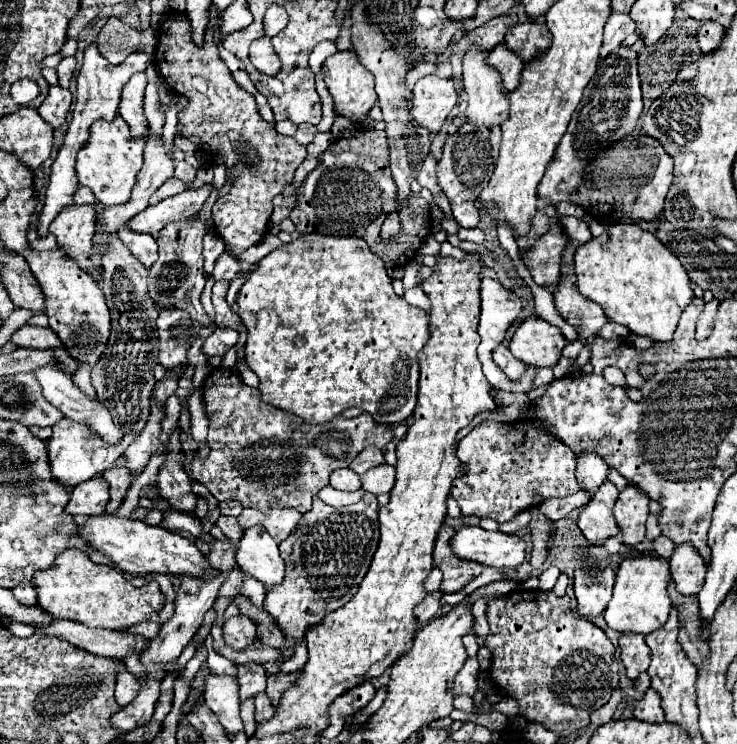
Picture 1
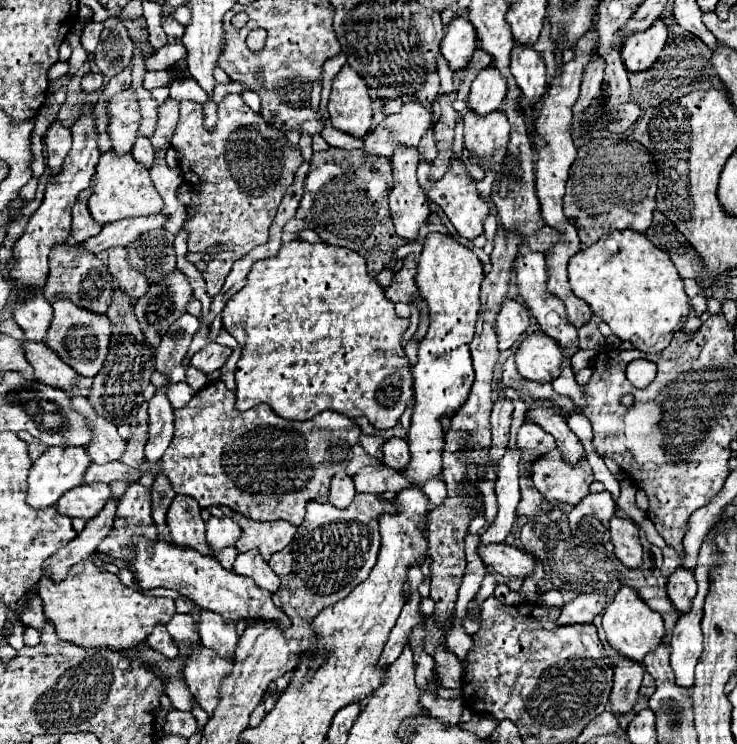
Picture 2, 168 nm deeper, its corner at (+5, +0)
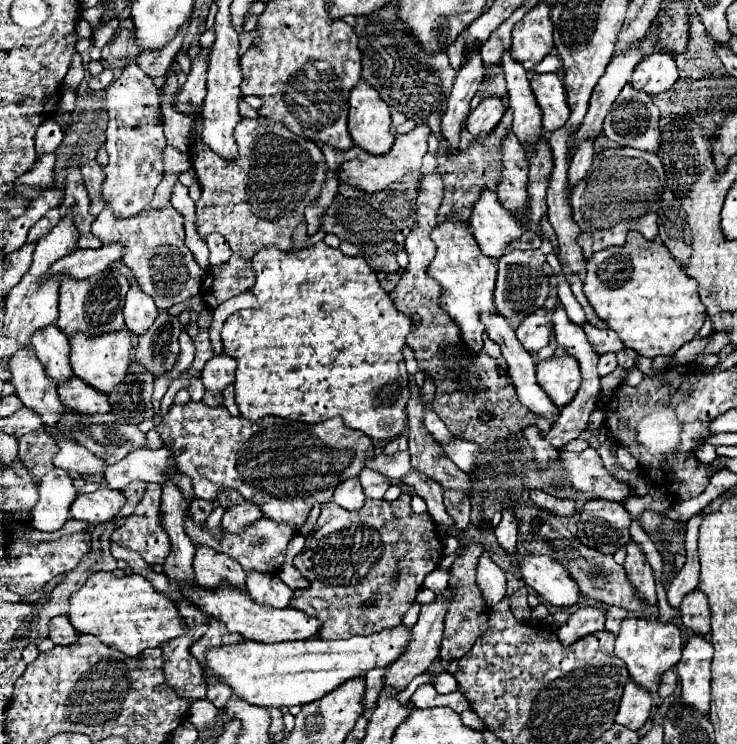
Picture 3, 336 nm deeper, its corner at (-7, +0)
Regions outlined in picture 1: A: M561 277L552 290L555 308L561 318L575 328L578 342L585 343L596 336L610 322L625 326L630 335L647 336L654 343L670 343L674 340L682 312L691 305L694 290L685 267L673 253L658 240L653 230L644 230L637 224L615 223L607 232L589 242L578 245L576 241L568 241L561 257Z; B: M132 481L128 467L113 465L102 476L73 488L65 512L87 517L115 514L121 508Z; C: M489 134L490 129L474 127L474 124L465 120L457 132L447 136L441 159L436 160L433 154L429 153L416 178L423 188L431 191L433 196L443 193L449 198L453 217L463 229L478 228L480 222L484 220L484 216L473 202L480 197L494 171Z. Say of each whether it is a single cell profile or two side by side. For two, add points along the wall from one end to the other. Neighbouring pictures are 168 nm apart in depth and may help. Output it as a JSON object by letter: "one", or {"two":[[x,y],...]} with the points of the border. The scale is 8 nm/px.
{"A":{"two":[[578,245],[573,255],[576,287],[583,295],[592,299],[600,307],[608,320]]},"B":{"two":[[102,476],[109,487],[109,499],[104,512]]},"C":{"two":[[438,160],[435,165],[435,175],[438,187],[442,192]]}}

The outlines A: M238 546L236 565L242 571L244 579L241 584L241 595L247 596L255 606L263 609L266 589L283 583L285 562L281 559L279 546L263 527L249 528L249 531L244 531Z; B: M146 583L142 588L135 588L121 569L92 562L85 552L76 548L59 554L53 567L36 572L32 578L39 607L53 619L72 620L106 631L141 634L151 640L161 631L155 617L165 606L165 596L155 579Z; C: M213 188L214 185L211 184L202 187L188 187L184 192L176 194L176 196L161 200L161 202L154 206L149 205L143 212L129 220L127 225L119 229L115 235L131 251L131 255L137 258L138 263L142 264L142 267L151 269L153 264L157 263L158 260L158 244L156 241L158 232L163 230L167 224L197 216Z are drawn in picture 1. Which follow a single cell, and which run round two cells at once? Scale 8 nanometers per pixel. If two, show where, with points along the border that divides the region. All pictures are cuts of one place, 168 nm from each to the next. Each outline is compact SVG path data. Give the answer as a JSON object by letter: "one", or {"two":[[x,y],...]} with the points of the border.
{"A":{"two":[[242,573],[244,572],[258,579],[266,588]]},"B":{"two":[[154,618],[140,621],[122,630]]},"C":{"two":[[125,225],[132,231],[149,233],[155,236]]}}

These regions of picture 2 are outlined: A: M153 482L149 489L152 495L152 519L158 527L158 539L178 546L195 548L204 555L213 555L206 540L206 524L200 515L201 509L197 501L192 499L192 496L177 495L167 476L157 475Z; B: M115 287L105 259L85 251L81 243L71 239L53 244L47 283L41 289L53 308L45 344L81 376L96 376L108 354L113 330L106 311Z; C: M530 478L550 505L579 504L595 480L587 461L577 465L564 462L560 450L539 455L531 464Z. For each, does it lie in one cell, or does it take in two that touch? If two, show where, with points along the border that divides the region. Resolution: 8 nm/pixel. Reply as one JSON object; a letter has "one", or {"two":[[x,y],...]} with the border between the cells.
{"A":{"two":[[176,494],[171,499],[165,515],[165,523],[172,542]]},"B":{"two":[[51,302],[58,295],[66,295],[82,307],[91,311],[105,313]]},"C":"one"}

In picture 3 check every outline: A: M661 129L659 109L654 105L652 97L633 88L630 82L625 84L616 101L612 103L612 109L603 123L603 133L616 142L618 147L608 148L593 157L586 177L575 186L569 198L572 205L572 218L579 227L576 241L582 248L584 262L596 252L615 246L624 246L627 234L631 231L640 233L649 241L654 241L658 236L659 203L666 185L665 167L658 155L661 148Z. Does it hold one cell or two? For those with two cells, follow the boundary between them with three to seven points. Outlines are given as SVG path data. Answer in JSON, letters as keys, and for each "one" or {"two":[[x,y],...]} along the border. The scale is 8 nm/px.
{"A":{"two":[[618,147],[629,146],[657,154]]}}

